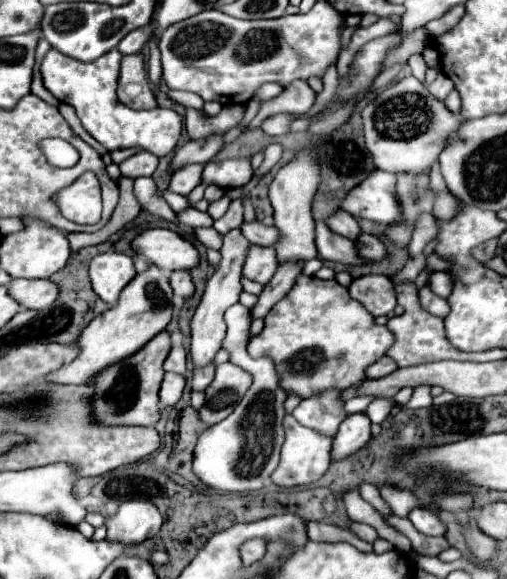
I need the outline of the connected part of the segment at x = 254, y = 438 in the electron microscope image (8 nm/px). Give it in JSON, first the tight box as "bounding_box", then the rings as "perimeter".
{"bounding_box":[193,304,287,492],"perimeter":[[[233,304],[225,312],[227,336],[223,340],[223,348],[229,350],[231,362],[241,366],[243,370],[253,374],[253,384],[239,402],[239,406],[215,426],[209,426],[197,440],[193,452],[193,474],[209,488],[217,492],[255,492],[265,486],[269,476],[279,464],[279,450],[285,438],[283,418],[285,408],[283,402],[287,394],[277,384],[277,372],[269,358],[251,358],[247,354],[249,342],[249,312],[243,304]]]}

